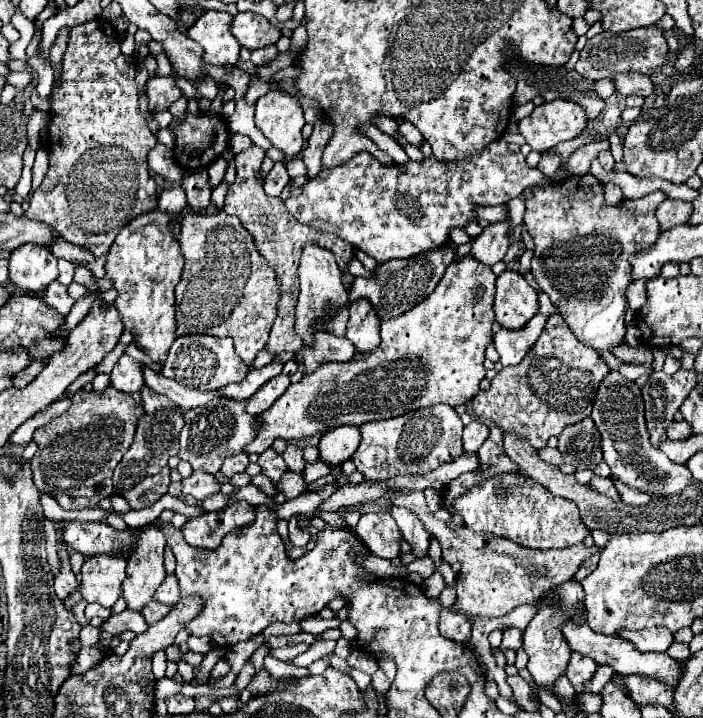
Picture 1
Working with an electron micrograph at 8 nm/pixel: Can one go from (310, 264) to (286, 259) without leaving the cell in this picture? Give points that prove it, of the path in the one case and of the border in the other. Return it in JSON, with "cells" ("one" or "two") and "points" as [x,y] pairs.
{"cells":"two","points":[[305,343],[295,331],[295,309],[299,296],[299,276],[297,271],[306,242],[317,242]]}

